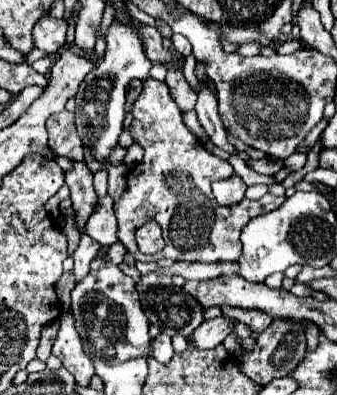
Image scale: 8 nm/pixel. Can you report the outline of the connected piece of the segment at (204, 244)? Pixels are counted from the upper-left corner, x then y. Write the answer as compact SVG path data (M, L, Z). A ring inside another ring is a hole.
M145 77L141 83L143 91L133 105L133 123L129 127L129 133L133 141L145 149L145 157L127 173L127 189L113 203L119 225L119 241L137 261L145 261L145 255L137 249L135 231L145 221L153 219L163 229L165 247L159 253L161 257L205 263L237 261L241 255L241 229L253 217L277 209L285 197L267 193L257 201L243 199L235 205L219 205L211 193L211 183L223 179L223 173L233 167L225 159L209 153L201 141L185 127L181 111L163 81Z

